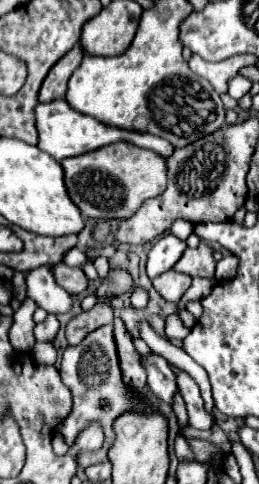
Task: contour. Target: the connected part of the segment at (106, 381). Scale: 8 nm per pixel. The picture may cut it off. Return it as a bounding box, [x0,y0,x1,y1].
[60,324,152,468]

